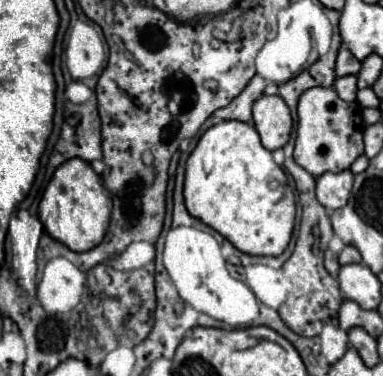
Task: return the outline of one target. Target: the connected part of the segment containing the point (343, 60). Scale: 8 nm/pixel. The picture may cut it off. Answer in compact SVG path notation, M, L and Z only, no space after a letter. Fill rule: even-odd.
M341 47L341 49L339 49L339 55L337 55L335 75L337 75L337 77L343 77L343 75L355 75L355 73L359 73L359 69L361 69L361 61L355 59L355 57L351 55L349 49Z

